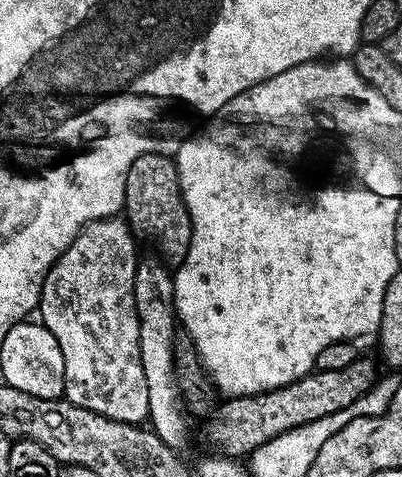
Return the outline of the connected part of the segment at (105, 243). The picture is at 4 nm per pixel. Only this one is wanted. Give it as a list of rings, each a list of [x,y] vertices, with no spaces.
[[[110,217],[108,219],[96,219],[94,223],[89,223],[81,231],[78,231],[75,241],[61,256],[53,262],[53,267],[47,273],[43,281],[41,290],[41,301],[39,304],[40,322],[59,341],[59,349],[63,353],[63,365],[65,366],[65,393],[64,398],[78,407],[99,413],[108,419],[114,419],[120,423],[131,423],[141,425],[149,419],[149,406],[147,405],[147,377],[143,373],[143,361],[141,360],[141,350],[139,349],[139,317],[137,316],[137,306],[135,305],[135,273],[139,262],[137,255],[138,244],[135,242],[135,236],[129,229],[129,224],[124,218]]]

